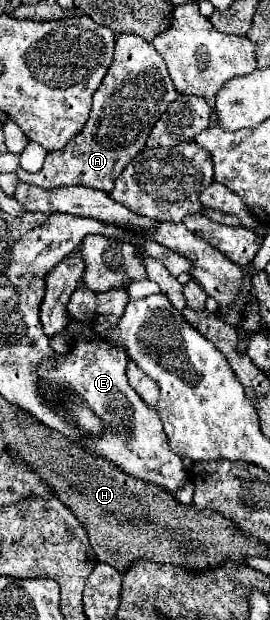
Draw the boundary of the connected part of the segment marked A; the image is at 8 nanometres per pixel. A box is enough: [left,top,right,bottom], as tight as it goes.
[17,34,177,192]

